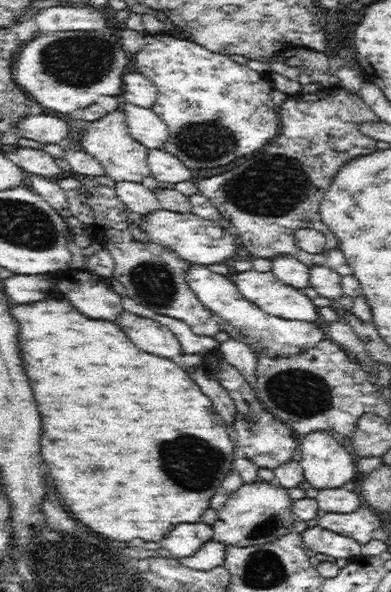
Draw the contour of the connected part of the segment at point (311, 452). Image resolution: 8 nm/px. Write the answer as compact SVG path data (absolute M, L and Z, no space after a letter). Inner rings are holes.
M313 431L300 438L303 454L299 462L305 480L319 490L343 486L358 470L349 445L341 445L332 435L329 431Z

